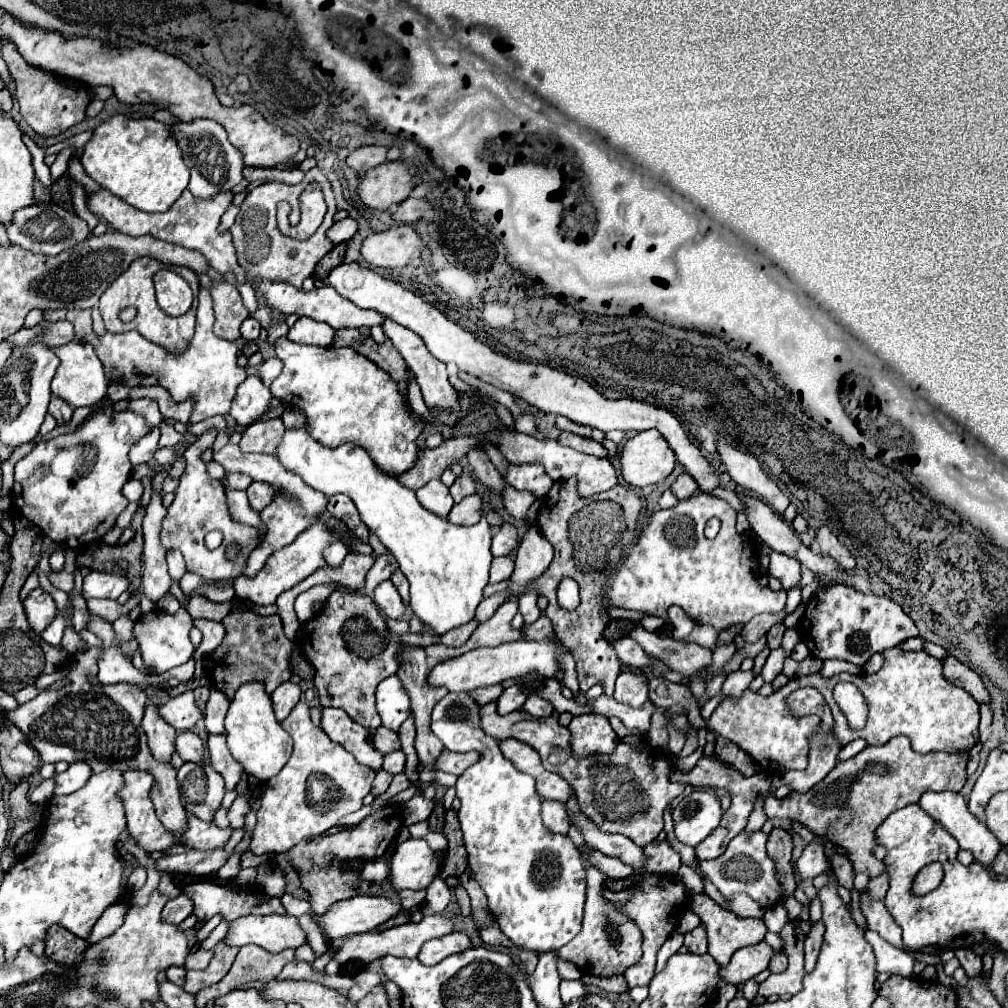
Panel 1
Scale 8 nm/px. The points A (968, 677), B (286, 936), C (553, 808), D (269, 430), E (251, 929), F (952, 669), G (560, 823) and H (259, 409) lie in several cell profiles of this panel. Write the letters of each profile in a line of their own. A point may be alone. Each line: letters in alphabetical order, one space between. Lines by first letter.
A F
B E
C G
D
H

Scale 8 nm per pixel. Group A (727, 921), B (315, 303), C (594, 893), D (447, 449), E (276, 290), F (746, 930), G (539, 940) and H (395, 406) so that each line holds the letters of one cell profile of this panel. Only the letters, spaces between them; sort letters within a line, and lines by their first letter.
A F
B E
C
D
G
H

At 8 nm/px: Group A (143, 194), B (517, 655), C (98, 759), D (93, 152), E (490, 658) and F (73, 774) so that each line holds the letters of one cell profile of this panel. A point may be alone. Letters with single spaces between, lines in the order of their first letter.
A D
B E
C
F

